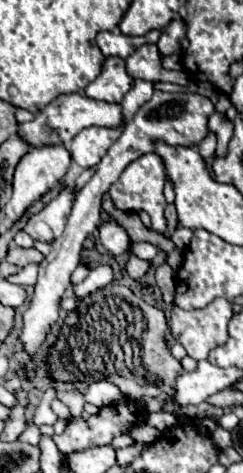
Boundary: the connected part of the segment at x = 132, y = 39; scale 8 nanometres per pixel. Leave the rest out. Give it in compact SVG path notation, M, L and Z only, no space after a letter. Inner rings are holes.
M152 30L146 36L124 36L120 32L100 32L96 36L96 44L102 50L104 56L120 56L120 58L128 58L138 46L152 42L156 44L160 38L162 30Z

